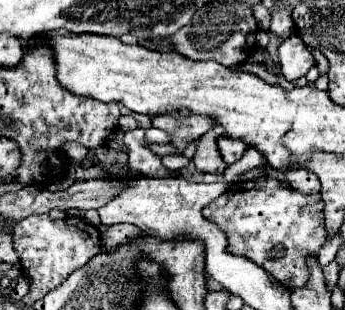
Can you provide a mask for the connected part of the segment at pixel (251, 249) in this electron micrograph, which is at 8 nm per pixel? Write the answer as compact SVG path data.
M271 177L239 181L221 197L211 201L203 215L217 223L229 239L229 251L249 257L265 267L287 289L299 289L307 283L307 257L317 257L327 241L323 227L323 199L319 193L301 193Z

